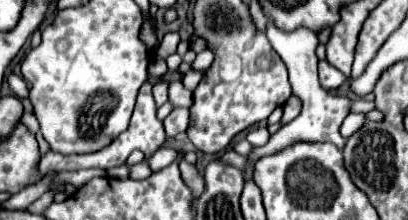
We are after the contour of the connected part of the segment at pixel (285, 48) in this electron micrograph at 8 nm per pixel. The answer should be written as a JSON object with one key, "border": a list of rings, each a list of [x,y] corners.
{"border":[[[271,22],[267,24],[267,38],[271,42],[271,46],[275,48],[275,52],[283,58],[287,70],[289,70],[289,82],[293,86],[293,94],[301,98],[303,102],[303,112],[293,120],[289,122],[287,126],[283,126],[279,132],[275,132],[269,142],[261,148],[255,148],[251,154],[249,154],[249,170],[247,170],[247,178],[251,178],[253,174],[253,164],[265,156],[265,154],[273,154],[273,152],[279,152],[279,148],[285,148],[285,146],[291,146],[293,142],[331,142],[335,144],[337,148],[341,148],[345,144],[345,138],[339,134],[339,128],[343,124],[343,120],[347,118],[349,110],[351,110],[351,100],[347,96],[335,96],[335,94],[329,94],[327,90],[321,88],[319,84],[319,78],[317,78],[317,56],[315,56],[315,48],[317,48],[317,36],[315,32],[307,30],[307,28],[297,28],[295,32],[281,32],[279,28],[275,28]]]}

